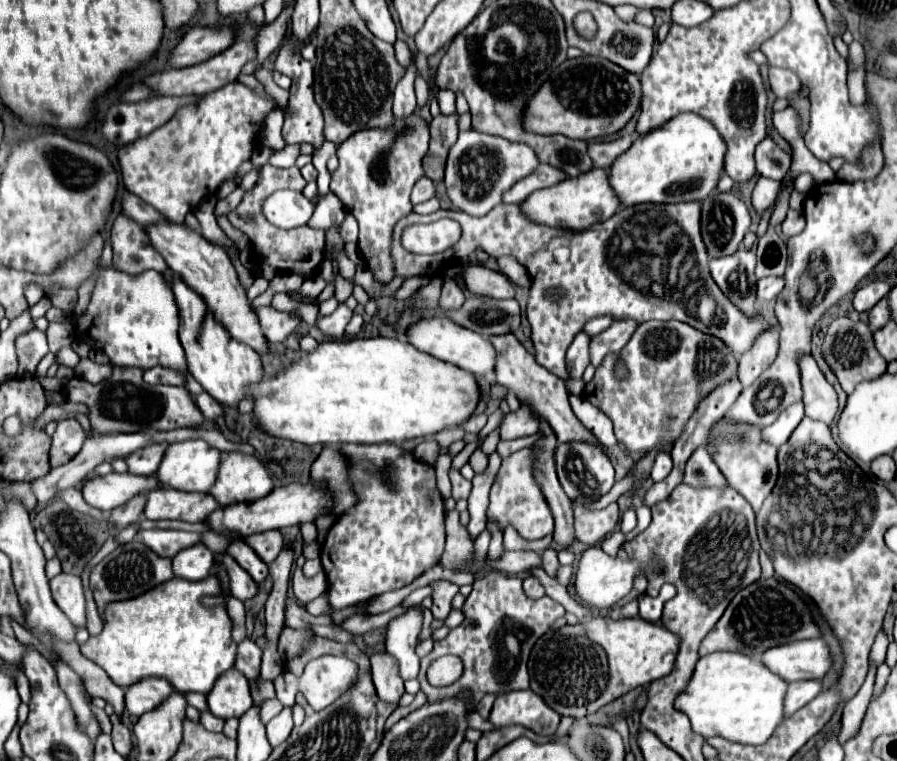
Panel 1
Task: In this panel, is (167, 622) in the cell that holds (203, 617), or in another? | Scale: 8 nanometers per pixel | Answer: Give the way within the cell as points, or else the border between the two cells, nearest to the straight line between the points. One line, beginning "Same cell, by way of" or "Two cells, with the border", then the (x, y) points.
Same cell, by way of (177, 634)

